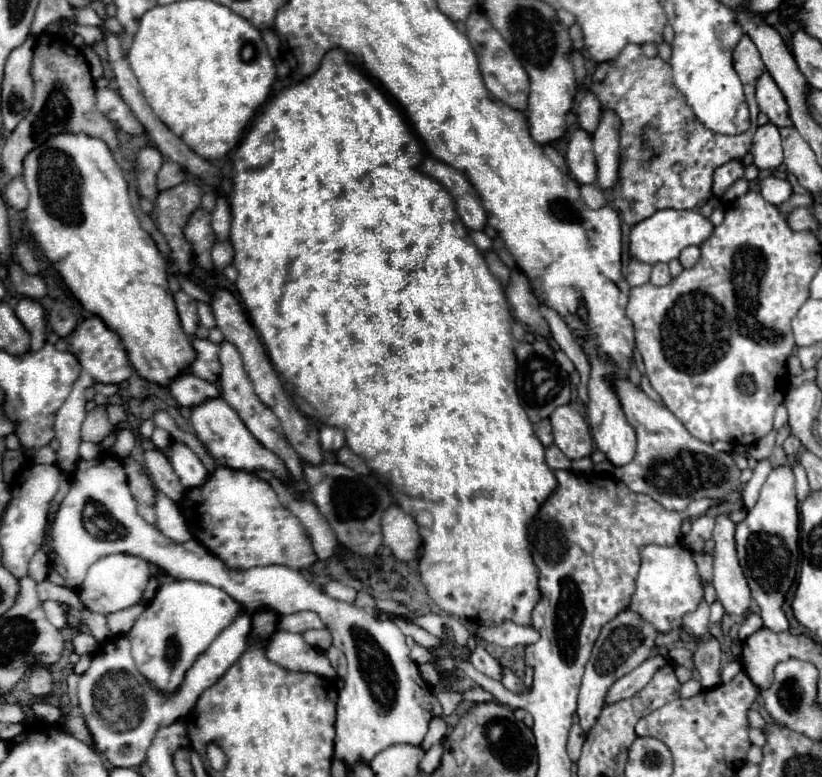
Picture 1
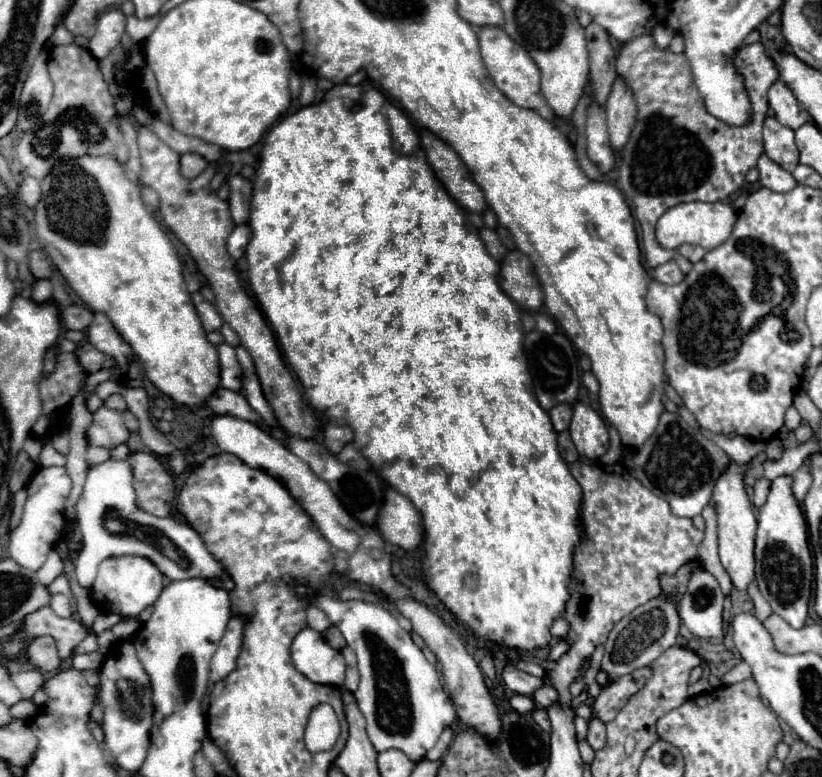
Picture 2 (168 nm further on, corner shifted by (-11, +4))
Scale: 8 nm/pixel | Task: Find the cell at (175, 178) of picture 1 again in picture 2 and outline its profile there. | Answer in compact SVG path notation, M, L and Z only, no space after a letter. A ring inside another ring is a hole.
M183 154L181 156L181 174L185 178L195 178L207 168L207 160L199 154Z

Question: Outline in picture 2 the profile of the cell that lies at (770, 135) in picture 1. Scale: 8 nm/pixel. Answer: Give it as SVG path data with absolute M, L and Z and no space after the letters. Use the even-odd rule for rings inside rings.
M767 118L763 124L765 154L781 168L793 172L799 164L799 150L795 146L795 134L791 128L783 126L777 118Z

